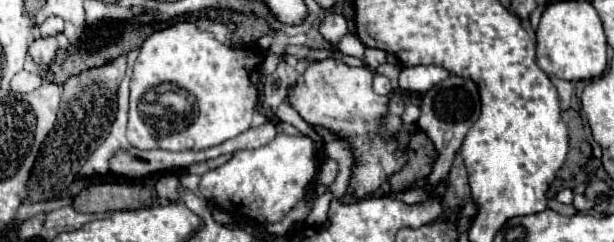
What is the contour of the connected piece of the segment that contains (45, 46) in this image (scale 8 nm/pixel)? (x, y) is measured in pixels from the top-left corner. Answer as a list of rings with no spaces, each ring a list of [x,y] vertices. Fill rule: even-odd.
[[[37,37],[29,45],[29,55],[37,63],[51,63],[57,55],[57,39],[55,37]]]

